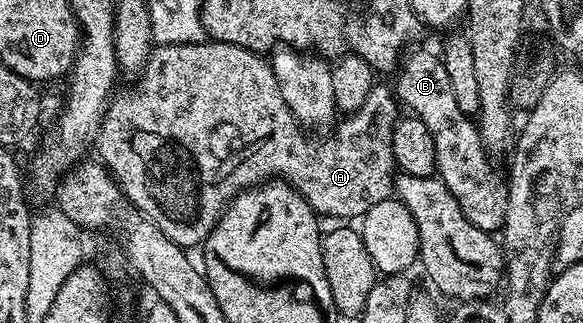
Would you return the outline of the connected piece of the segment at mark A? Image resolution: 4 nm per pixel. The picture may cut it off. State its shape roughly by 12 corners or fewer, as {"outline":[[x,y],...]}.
{"outline":[[153,46],[99,158],[199,248],[241,191],[317,216],[393,198],[398,103],[311,139],[261,52]]}

